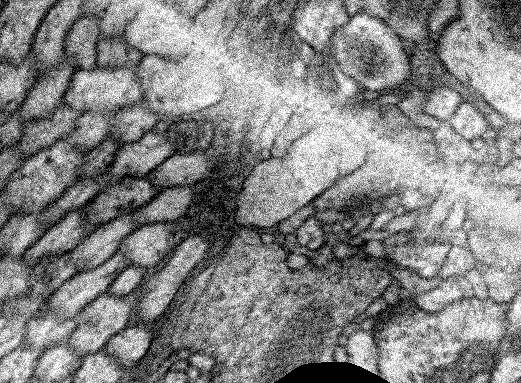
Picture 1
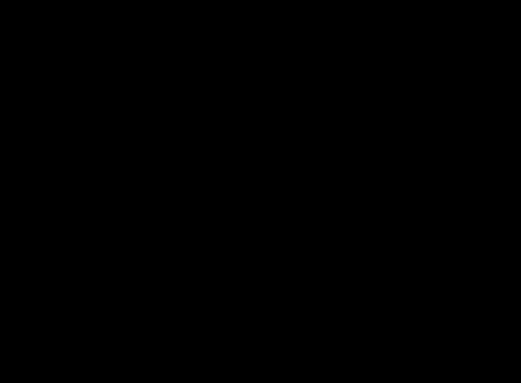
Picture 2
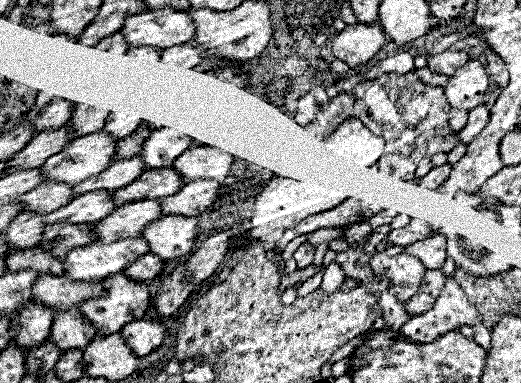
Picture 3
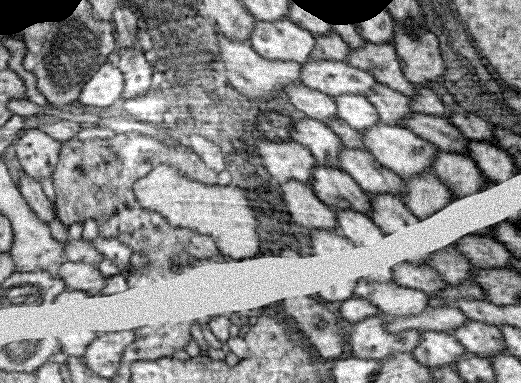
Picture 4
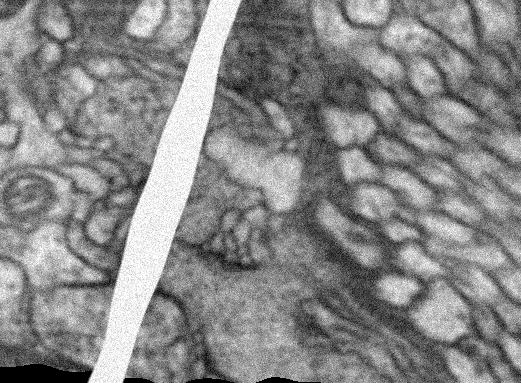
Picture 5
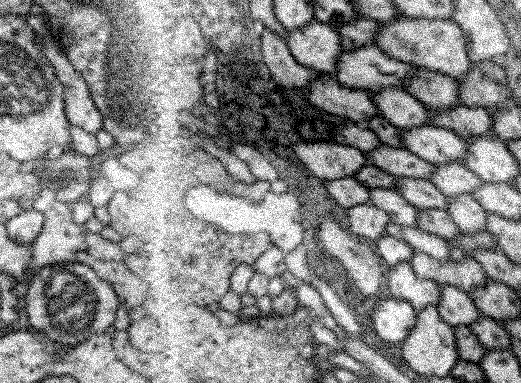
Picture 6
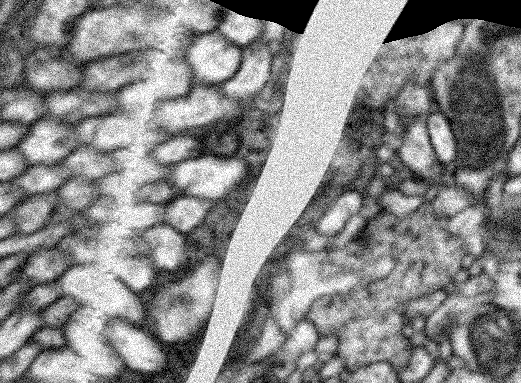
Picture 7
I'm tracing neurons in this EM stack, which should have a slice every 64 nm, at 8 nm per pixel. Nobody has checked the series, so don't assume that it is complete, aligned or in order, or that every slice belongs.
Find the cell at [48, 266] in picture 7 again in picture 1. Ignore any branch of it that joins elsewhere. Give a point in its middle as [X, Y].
[13, 372]

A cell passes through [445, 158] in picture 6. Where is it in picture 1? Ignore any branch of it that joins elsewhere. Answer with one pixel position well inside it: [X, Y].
[36, 182]

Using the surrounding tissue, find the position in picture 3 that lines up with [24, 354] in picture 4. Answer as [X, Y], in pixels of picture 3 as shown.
[473, 261]

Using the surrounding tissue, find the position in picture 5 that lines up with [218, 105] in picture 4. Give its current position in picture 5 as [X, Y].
[299, 72]

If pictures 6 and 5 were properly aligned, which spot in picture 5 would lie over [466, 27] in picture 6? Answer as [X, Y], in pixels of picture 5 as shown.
[472, 1]

